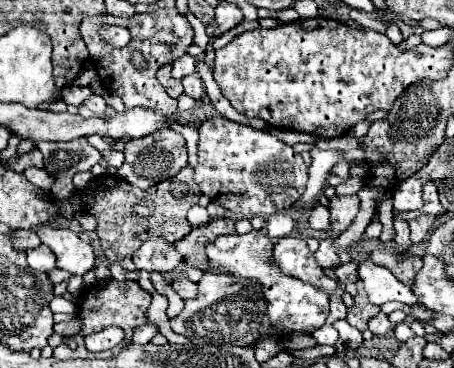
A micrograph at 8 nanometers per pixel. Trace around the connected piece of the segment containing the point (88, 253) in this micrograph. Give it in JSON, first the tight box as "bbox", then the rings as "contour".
{"bbox":[38,225,94,275],"contour":[[[42,225],[38,237],[56,255],[56,267],[68,271],[70,275],[86,275],[94,267],[94,249],[86,245],[74,231],[56,229],[52,225]]]}

